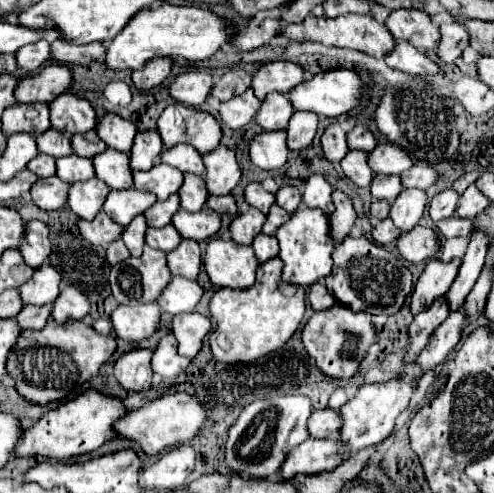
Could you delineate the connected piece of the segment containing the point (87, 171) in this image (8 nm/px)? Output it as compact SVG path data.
M72 153L72 155L56 159L56 175L66 183L86 181L86 179L94 177L94 167L92 167L90 159L84 159L84 157L78 157Z

